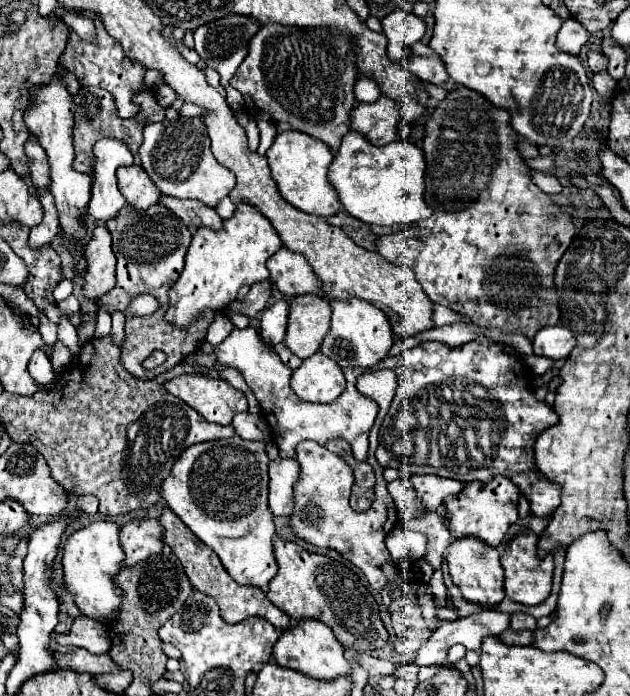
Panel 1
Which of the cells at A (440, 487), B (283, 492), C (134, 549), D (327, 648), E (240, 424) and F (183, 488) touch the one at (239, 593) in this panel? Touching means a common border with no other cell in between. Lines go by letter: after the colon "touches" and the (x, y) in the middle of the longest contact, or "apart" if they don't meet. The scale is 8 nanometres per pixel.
A: apart
B: apart
C: touches (163, 529)
D: touches (288, 627)
E: apart
F: touches (212, 550)

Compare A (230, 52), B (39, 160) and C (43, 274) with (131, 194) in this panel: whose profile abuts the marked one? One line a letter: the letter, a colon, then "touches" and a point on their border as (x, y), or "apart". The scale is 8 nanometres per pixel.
A: apart
B: apart
C: apart

